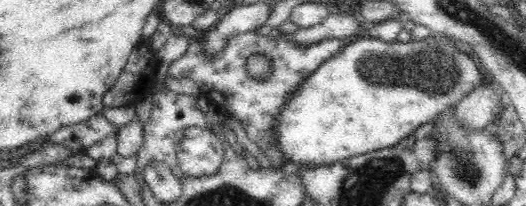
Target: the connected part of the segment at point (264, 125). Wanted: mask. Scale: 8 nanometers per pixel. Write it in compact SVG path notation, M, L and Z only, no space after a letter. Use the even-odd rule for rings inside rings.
M257 29L230 37L225 49L222 49L216 58L204 61L202 53L198 51L200 45L192 38L186 54L166 68L165 76L190 77L200 87L201 93L223 105L228 114L236 116L244 131L248 133L248 138L254 140L264 150L264 154L272 159L272 162L282 165L284 156L274 141L278 112L286 102L286 98L302 84L302 80L306 80L306 76L310 76L325 60L332 58L341 47L342 42L337 38L319 40L312 44L300 44L294 42L289 34L279 30L276 34L261 35ZM256 52L265 54L272 61L271 71L263 81L250 79L246 73L246 58Z

